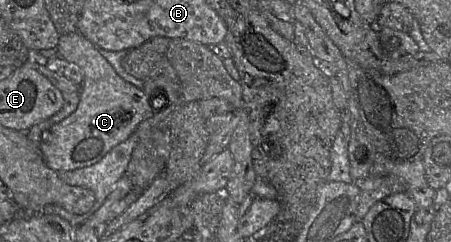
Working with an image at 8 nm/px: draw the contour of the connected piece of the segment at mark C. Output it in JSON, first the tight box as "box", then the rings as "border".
{"box":[40,32,169,172],"border":[[[80,32],[61,35],[57,44],[58,55],[65,60],[77,64],[84,79],[80,89],[80,100],[77,109],[61,122],[53,124],[42,132],[40,152],[46,165],[56,172],[66,172],[93,165],[100,161],[113,147],[125,141],[133,134],[138,125],[169,105],[169,100],[155,100],[158,105],[152,108],[145,92],[120,77],[113,66],[100,54],[97,47]]]}

